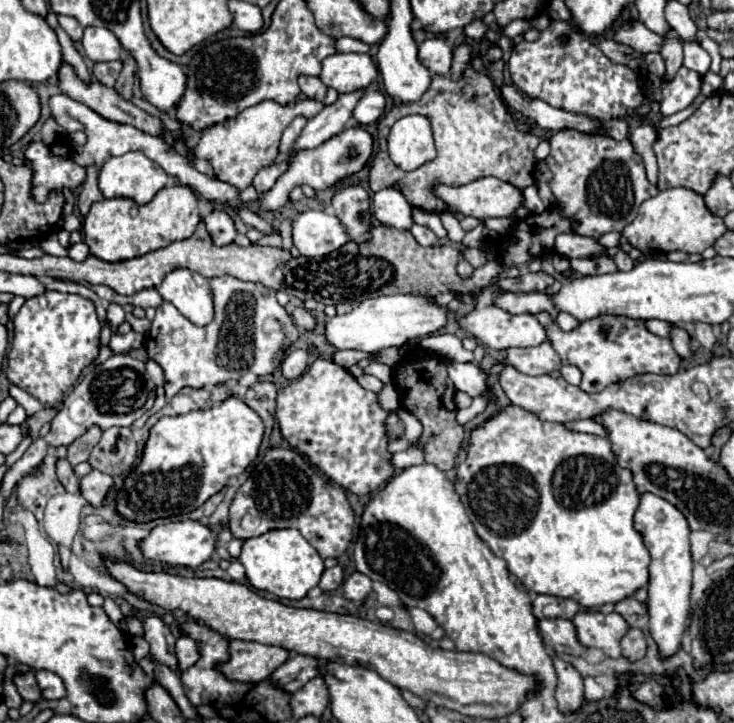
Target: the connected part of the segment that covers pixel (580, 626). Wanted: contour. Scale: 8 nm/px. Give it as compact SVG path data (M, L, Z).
M576 612L570 620L576 628L576 638L586 648L600 648L608 658L620 658L620 640L630 630L628 622L616 612Z

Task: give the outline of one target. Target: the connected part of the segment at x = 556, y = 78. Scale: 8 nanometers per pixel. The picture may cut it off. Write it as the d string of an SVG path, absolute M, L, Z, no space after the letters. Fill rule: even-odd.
M554 20L534 42L518 42L508 60L508 68L518 90L532 98L540 98L554 108L564 108L568 112L586 114L600 120L646 114L650 110L640 90L640 76L626 66L612 64L596 44L592 44L584 34L572 30L572 26L564 20ZM564 34L570 36L568 44L560 42L560 36Z

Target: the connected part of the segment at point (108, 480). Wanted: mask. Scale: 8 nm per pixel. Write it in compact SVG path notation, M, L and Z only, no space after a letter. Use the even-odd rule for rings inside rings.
M92 470L88 476L84 476L80 480L80 492L82 496L94 506L94 508L100 508L102 502L106 500L106 494L110 492L114 480L112 476L100 472L100 470Z

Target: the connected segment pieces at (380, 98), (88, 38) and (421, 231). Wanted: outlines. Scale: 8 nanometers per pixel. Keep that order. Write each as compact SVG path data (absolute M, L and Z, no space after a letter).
M368 90L360 102L356 104L354 108L354 118L360 122L360 124L372 124L372 122L378 122L380 116L384 114L384 108L386 108L386 98L380 90Z
M86 28L82 46L84 46L84 54L92 62L118 60L122 54L122 46L118 38L108 28Z
M414 224L410 232L412 232L412 236L416 238L416 242L418 242L418 244L422 244L422 246L434 246L434 244L438 242L436 234L434 234L432 230L428 230L426 226L420 226L420 224Z

